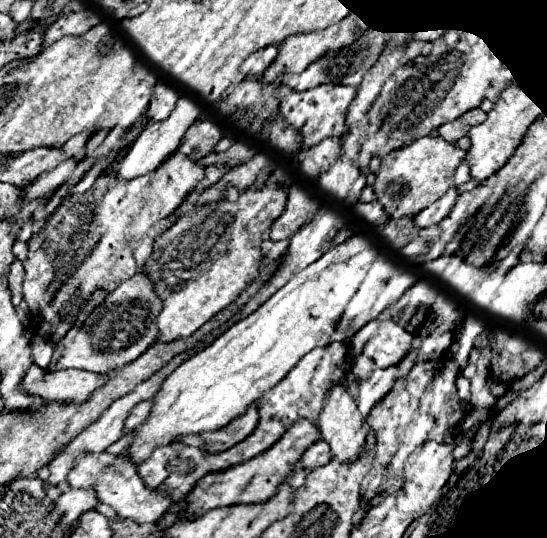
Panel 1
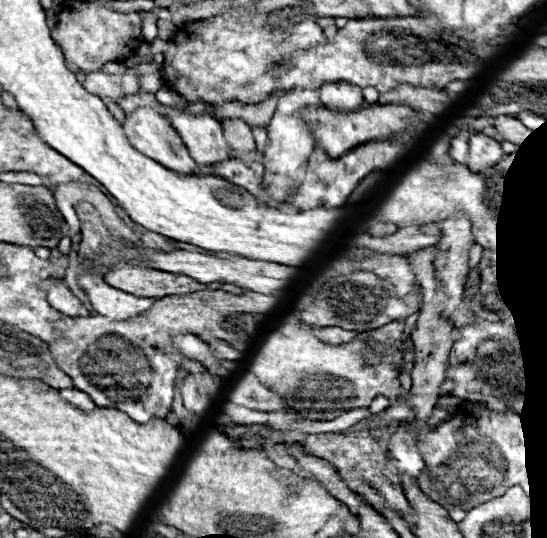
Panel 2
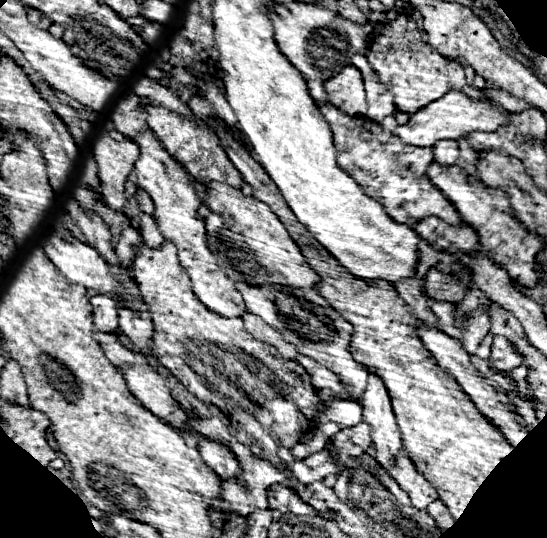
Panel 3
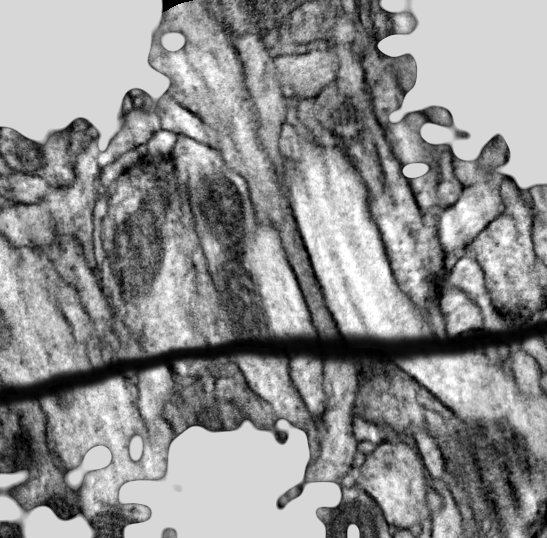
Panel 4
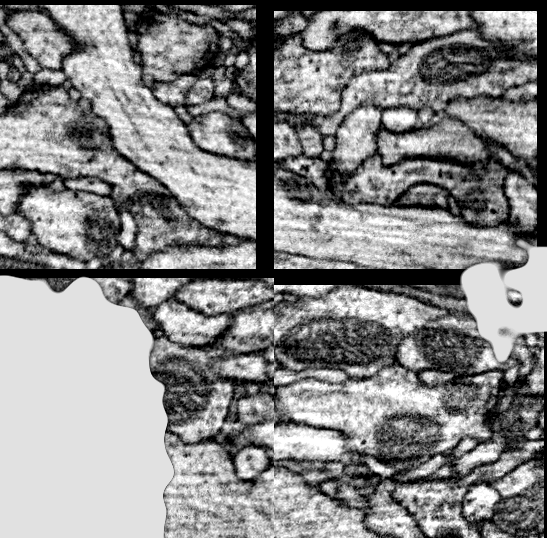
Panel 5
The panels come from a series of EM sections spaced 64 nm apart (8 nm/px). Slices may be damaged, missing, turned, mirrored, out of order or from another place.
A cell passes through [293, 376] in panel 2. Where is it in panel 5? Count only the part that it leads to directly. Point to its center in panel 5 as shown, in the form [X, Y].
[393, 415]

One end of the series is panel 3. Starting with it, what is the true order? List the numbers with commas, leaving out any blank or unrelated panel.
3, 4, 1, 5, 2

